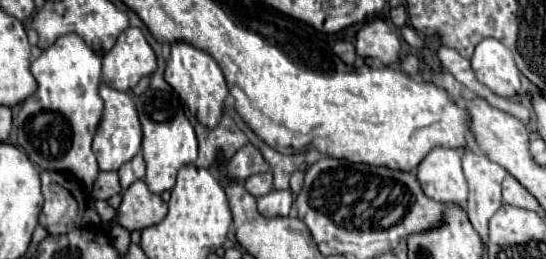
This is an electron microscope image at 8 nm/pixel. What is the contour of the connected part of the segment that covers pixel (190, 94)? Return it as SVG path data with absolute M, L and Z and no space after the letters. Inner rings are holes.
M174 43L170 59L166 63L166 81L172 85L172 89L180 95L180 99L188 105L190 111L194 111L196 119L208 127L214 129L222 117L224 99L228 95L228 87L224 81L224 75L218 67L218 63L204 51L188 45L188 43Z

